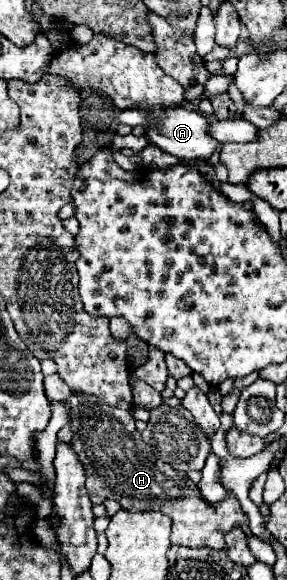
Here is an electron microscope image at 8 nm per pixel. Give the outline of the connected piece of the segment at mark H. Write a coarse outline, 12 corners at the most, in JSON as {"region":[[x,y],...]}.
{"region":[[66,399],[90,499],[172,519],[172,545],[224,549],[246,515],[154,453],[130,411]]}

